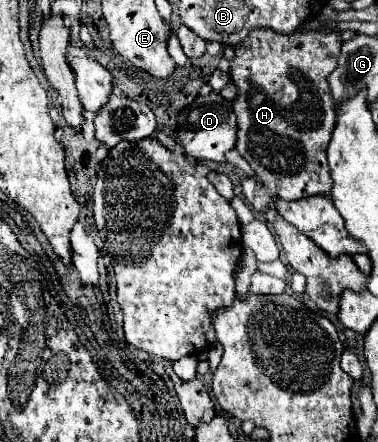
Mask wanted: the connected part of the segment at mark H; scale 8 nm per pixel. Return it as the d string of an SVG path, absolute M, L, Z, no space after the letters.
M322 22L320 30L296 32L296 34L278 34L270 28L254 28L234 50L236 56L230 62L232 84L238 88L238 94L232 102L236 112L236 150L246 158L256 176L262 180L266 190L282 200L300 200L316 194L330 194L332 176L328 176L328 160L324 148L328 146L332 128L336 124L334 100L328 86L328 76L338 64L342 38L334 30L336 22Z

